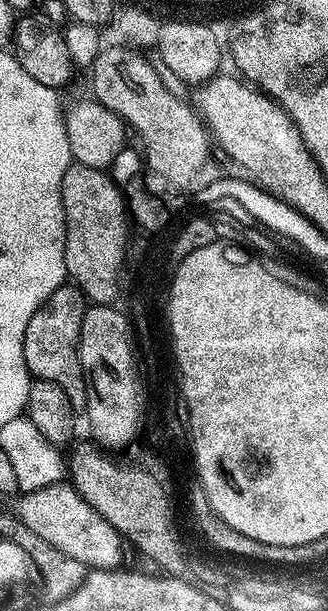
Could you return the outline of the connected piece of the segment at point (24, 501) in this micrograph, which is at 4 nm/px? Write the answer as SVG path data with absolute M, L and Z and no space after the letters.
M69 482L52 484L47 488L28 492L17 497L17 519L32 530L44 542L56 546L68 558L76 558L89 569L115 568L119 565L118 555L124 549L124 541L118 531L107 520L100 518L84 498L80 498L74 485Z

